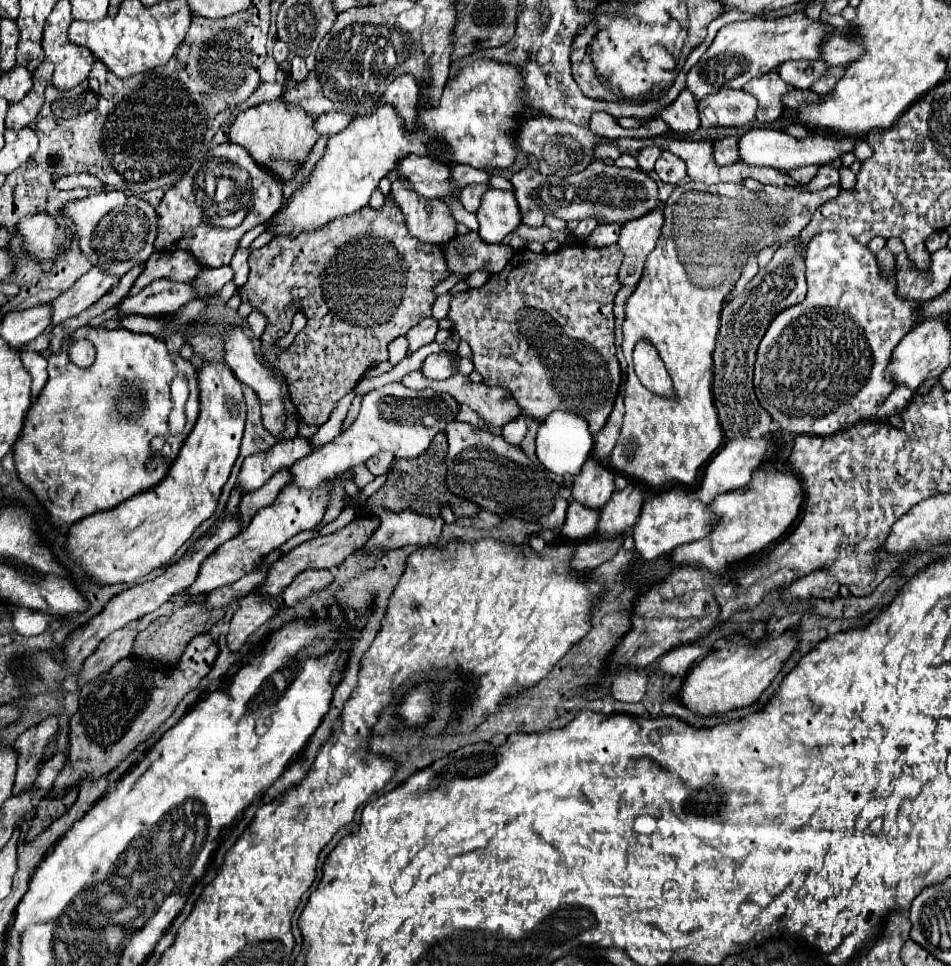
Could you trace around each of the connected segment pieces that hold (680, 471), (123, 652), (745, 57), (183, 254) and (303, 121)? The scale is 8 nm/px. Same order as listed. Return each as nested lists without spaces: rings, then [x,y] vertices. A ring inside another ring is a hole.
[[[840,184],[820,192],[764,186],[758,194],[750,192],[748,200],[684,190],[682,186],[672,192],[664,206],[666,222],[662,236],[648,256],[644,276],[626,304],[626,320],[622,324],[622,350],[628,360],[626,416],[610,456],[616,470],[648,486],[696,484],[700,468],[724,440],[712,398],[712,352],[724,296],[738,282],[750,250],[758,252],[772,242],[784,244],[784,240],[798,236],[816,208],[836,198],[840,190]],[[638,340],[648,340],[662,354],[676,392],[674,400],[666,402],[666,396],[652,394],[636,378],[632,352]]]
[[[138,620],[112,632],[104,642],[100,642],[98,650],[84,662],[78,684],[86,684],[88,680],[100,676],[100,672],[106,672],[112,664],[116,664],[116,660],[128,656],[132,652],[136,636],[138,636]]]
[[[792,12],[792,14],[786,14],[786,16],[780,16],[780,18],[774,18],[774,20],[766,20],[766,18],[750,18],[750,20],[744,20],[744,22],[734,22],[734,24],[728,24],[724,26],[718,34],[716,34],[716,40],[714,44],[706,50],[706,54],[700,58],[700,62],[688,72],[688,80],[686,80],[686,88],[698,98],[702,100],[704,96],[712,94],[712,92],[718,92],[718,84],[726,84],[726,88],[732,88],[732,90],[740,90],[748,80],[752,78],[758,78],[758,76],[764,76],[768,72],[772,72],[774,68],[778,68],[782,62],[786,60],[822,60],[822,44],[824,40],[830,36],[830,34],[840,34],[842,38],[854,38],[856,36],[856,28],[854,26],[846,26],[842,30],[838,28],[824,28],[820,24],[820,20],[810,20],[804,12]]]
[[[176,250],[176,252],[154,252],[152,258],[146,262],[144,272],[138,276],[134,288],[130,294],[140,292],[142,286],[148,286],[154,278],[168,278],[174,282],[189,283],[195,279],[204,266],[192,258],[190,252],[186,250]]]
[[[278,98],[240,112],[234,124],[230,126],[228,142],[246,148],[246,152],[252,156],[252,160],[256,160],[260,168],[270,172],[278,182],[282,180],[282,184],[286,184],[296,176],[296,172],[308,160],[318,140],[318,132],[314,130],[314,120],[316,118],[310,116],[300,104],[284,102],[282,98]]]

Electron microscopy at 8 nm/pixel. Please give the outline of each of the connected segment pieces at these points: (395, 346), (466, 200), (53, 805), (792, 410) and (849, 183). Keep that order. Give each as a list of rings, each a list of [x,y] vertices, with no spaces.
[[[396,338],[392,340],[392,344],[388,346],[388,352],[390,352],[390,362],[392,364],[398,364],[404,356],[406,356],[406,338]]]
[[[468,184],[460,192],[460,202],[468,212],[476,212],[480,208],[482,194],[488,190],[486,184]]]
[[[72,788],[72,790],[70,790],[66,796],[62,796],[62,798],[54,798],[54,800],[44,798],[44,800],[38,804],[38,810],[36,810],[36,816],[34,816],[32,824],[30,824],[30,830],[28,830],[26,840],[34,840],[34,838],[36,838],[38,834],[42,834],[56,818],[60,818],[60,816],[76,802],[76,794],[78,794],[78,790]]]
[[[822,232],[816,234],[806,246],[806,298],[782,310],[768,326],[754,364],[754,392],[758,402],[780,424],[782,430],[794,434],[830,436],[844,426],[854,426],[860,420],[872,420],[878,414],[880,404],[892,394],[896,382],[888,376],[886,368],[892,360],[892,352],[898,342],[916,324],[920,302],[902,298],[896,294],[896,268],[888,274],[880,270],[880,264],[866,246],[858,244],[846,232]]]
[[[848,166],[840,168],[840,184],[844,190],[854,190],[854,186],[856,186],[856,176],[852,174],[852,170]]]

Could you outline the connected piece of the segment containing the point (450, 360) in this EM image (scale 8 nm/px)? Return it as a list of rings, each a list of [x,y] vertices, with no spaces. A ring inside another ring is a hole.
[[[458,352],[430,354],[422,364],[422,372],[430,380],[446,380],[456,374],[456,360],[458,358],[460,358]]]

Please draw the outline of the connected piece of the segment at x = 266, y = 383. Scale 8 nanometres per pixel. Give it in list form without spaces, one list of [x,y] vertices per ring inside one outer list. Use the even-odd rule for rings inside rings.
[[[236,322],[236,324],[230,324],[230,326],[232,326],[232,330],[226,330],[226,332],[220,334],[220,336],[222,336],[222,342],[224,342],[224,360],[226,360],[226,364],[232,368],[234,376],[256,392],[256,396],[258,396],[258,400],[260,400],[260,406],[262,406],[262,424],[264,424],[264,428],[266,428],[272,436],[278,438],[278,436],[282,436],[282,432],[286,430],[286,424],[284,424],[284,402],[282,402],[282,396],[284,396],[284,394],[282,394],[282,384],[280,384],[280,380],[276,378],[274,370],[268,368],[268,366],[264,366],[262,360],[256,356],[254,344],[252,344],[252,340],[248,338],[248,334],[244,332],[242,324]]]

